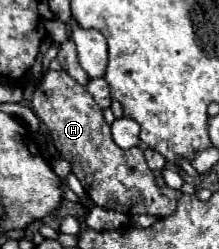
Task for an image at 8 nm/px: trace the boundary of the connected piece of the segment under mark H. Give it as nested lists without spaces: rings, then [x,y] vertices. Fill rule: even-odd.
[[[48,70],[42,76],[34,90],[32,110],[48,126],[58,154],[72,164],[72,174],[80,180],[96,206],[124,214],[152,214],[158,218],[176,212],[182,192],[174,188],[162,190],[156,184],[154,172],[148,168],[140,148],[122,150],[114,144],[110,126],[102,116],[102,108],[98,108],[86,88],[64,70]]]

